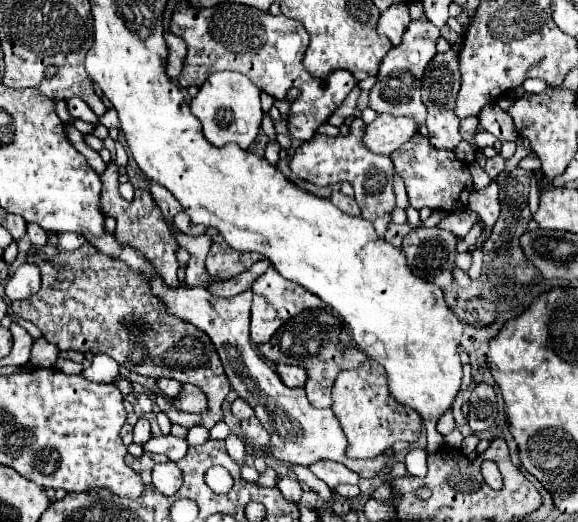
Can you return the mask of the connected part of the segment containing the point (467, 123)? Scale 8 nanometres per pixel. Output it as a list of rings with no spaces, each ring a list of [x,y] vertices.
[[[466,116],[462,120],[462,136],[470,144],[474,144],[474,132],[476,132],[476,128],[478,128],[478,118],[476,116]]]

